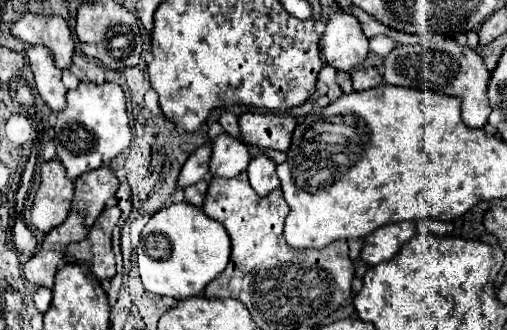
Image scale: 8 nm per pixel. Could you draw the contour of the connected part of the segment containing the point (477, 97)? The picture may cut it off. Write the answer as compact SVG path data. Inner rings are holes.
M454 40L408 44L390 52L384 58L382 72L384 72L384 82L392 86L432 90L438 94L462 98L462 120L470 128L484 128L490 116L490 104L486 98L490 74L482 58L470 46L460 46Z

